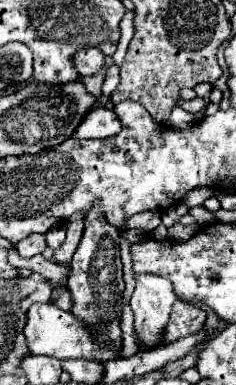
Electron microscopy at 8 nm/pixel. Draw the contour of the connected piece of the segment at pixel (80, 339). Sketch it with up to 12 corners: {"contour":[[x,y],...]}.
{"contour":[[52,303],[28,309],[32,355],[108,359],[72,313]]}

